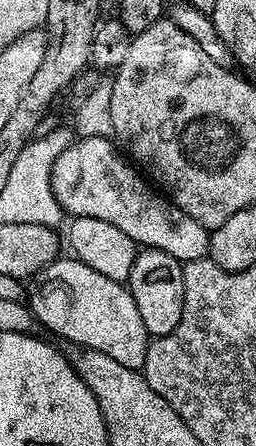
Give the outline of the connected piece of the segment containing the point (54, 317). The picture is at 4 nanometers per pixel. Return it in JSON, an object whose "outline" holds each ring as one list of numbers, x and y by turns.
{"outline":[[76,258,55,259,38,275,29,305,40,325,70,345,103,352,117,364,140,371,145,362,150,334,142,323,141,312,130,289,102,276]]}

